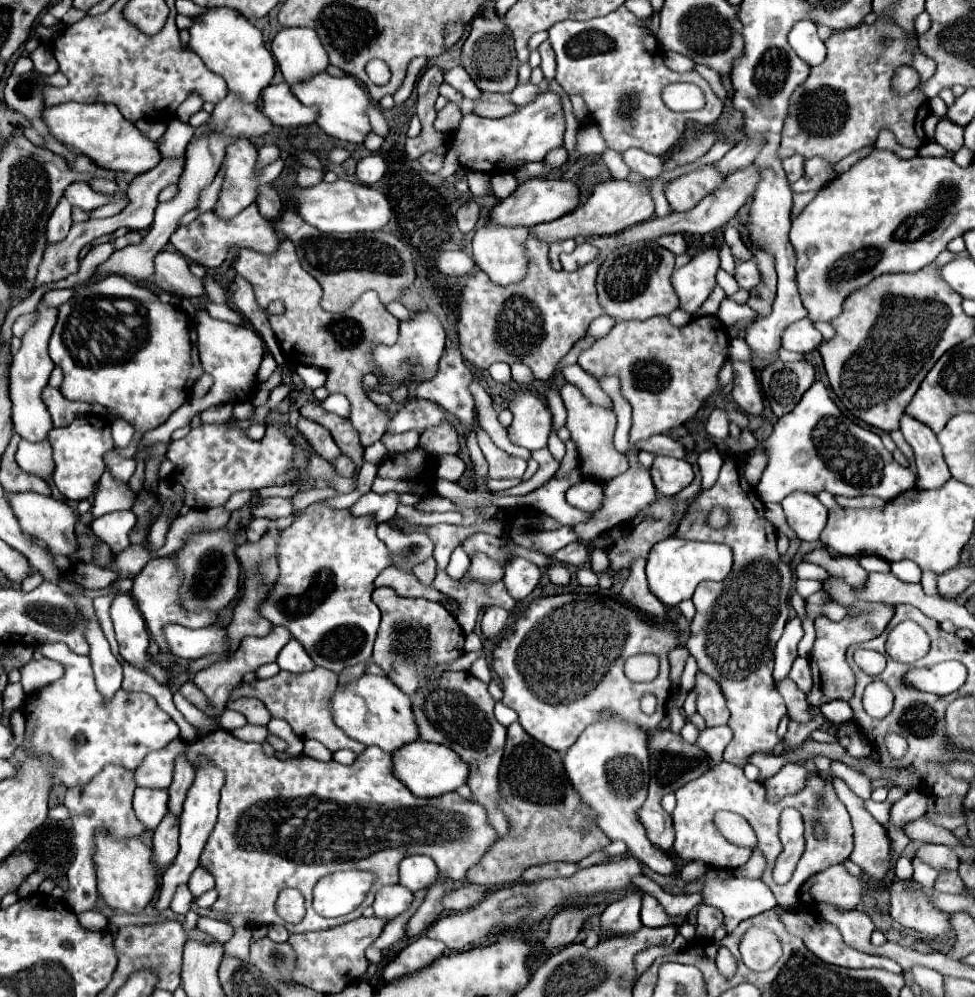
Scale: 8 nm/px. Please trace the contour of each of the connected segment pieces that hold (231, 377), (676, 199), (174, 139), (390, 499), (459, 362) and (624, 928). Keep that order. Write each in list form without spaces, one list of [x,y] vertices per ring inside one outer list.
[[[199,311],[195,315],[195,329],[197,329],[197,347],[199,347],[199,357],[201,357],[201,365],[203,365],[203,371],[209,373],[213,377],[213,387],[209,389],[209,393],[203,397],[203,399],[189,399],[181,405],[181,409],[177,409],[169,419],[167,423],[159,425],[157,429],[153,431],[147,431],[143,435],[143,447],[141,451],[137,453],[139,459],[145,459],[147,455],[147,449],[159,441],[163,443],[169,443],[169,437],[175,429],[179,427],[185,427],[187,423],[191,423],[191,419],[195,415],[199,415],[201,411],[213,407],[213,405],[219,405],[219,403],[227,403],[227,401],[237,401],[237,399],[251,399],[253,397],[253,387],[255,387],[255,373],[261,365],[261,359],[263,359],[263,353],[265,353],[265,345],[263,345],[263,339],[249,327],[249,325],[231,325],[231,323],[225,323],[225,321],[217,321],[217,319],[211,319],[207,315],[207,311]]]
[[[703,165],[687,175],[669,181],[665,185],[665,197],[673,211],[689,211],[707,193],[713,193],[721,181],[725,181],[725,177],[715,169],[715,165]]]
[[[173,119],[165,131],[165,143],[159,147],[163,159],[179,159],[185,153],[185,147],[191,139],[195,129],[191,125],[185,125],[177,119]]]
[[[369,491],[367,495],[363,495],[349,511],[353,517],[361,517],[361,513],[371,515],[375,525],[389,521],[395,515],[395,509],[399,505],[399,495],[397,493],[389,493],[389,495],[377,495],[373,491]]]
[[[447,347],[439,363],[439,373],[429,383],[417,385],[415,395],[441,405],[445,411],[455,415],[467,429],[473,427],[475,403],[469,393],[473,373],[465,365],[463,357],[455,353],[455,347]]]
[[[637,889],[629,891],[623,899],[611,903],[601,913],[601,935],[605,933],[633,933],[641,927],[639,919],[641,895]]]

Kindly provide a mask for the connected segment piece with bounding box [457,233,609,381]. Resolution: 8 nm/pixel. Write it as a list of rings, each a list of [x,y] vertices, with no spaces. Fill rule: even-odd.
[[[533,233],[527,237],[525,249],[529,271],[525,279],[515,285],[493,285],[483,271],[473,271],[467,277],[457,319],[459,349],[465,361],[479,371],[495,361],[523,361],[531,367],[535,379],[549,381],[557,363],[569,353],[575,341],[587,333],[589,323],[603,313],[597,303],[595,277],[597,267],[609,251],[601,251],[597,261],[569,273],[551,267],[549,245],[539,241]]]

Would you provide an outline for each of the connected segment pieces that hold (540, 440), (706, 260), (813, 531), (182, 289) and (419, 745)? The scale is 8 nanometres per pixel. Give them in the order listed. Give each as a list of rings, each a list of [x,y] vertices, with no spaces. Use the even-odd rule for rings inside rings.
[[[517,387],[509,397],[507,409],[513,413],[513,423],[507,433],[515,445],[527,447],[529,451],[547,447],[553,415],[541,397],[529,387]]]
[[[705,249],[695,255],[685,267],[675,269],[671,283],[679,295],[679,307],[687,313],[697,313],[715,287],[715,273],[719,269],[719,249]]]
[[[795,491],[781,501],[789,527],[801,541],[817,541],[827,523],[827,509],[819,499],[805,491]]]
[[[159,251],[159,255],[155,255],[155,273],[151,275],[151,281],[163,291],[175,293],[179,297],[205,295],[203,279],[191,275],[187,259],[175,251]],[[163,279],[171,279],[171,281],[163,281]]]
[[[411,741],[393,753],[393,773],[413,795],[437,797],[437,795],[455,791],[457,787],[465,785],[469,769],[459,759],[459,755],[455,751],[451,751],[449,747],[443,747],[439,743]]]

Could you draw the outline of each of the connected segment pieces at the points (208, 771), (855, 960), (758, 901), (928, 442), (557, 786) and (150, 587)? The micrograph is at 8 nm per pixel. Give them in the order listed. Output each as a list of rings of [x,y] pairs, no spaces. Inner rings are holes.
[[[205,759],[201,761],[201,767],[197,769],[197,775],[195,775],[195,781],[187,793],[187,801],[183,805],[183,813],[181,813],[181,833],[179,833],[179,853],[175,857],[175,861],[167,867],[167,871],[163,873],[161,877],[161,885],[159,885],[159,891],[157,891],[157,901],[155,901],[155,909],[159,913],[167,911],[169,909],[169,903],[177,891],[179,885],[187,885],[189,883],[189,877],[191,873],[195,871],[195,867],[199,865],[199,855],[203,851],[203,845],[217,821],[217,803],[219,803],[219,789],[223,787],[223,773],[207,763]]]
[[[779,909],[781,913],[781,919],[787,927],[789,933],[797,935],[803,939],[803,943],[807,945],[807,949],[811,953],[815,953],[821,961],[827,961],[831,965],[841,965],[841,967],[849,967],[849,969],[865,969],[865,967],[875,967],[875,969],[887,969],[887,971],[893,971],[893,973],[901,973],[901,967],[891,961],[891,959],[885,959],[885,957],[879,957],[875,955],[867,955],[867,953],[861,953],[857,949],[851,949],[843,943],[841,939],[841,933],[837,931],[837,927],[829,925],[825,919],[821,919],[819,915],[811,913],[811,911],[801,911],[801,913],[795,913],[795,911],[789,911],[789,909]]]
[[[711,869],[703,877],[703,903],[723,911],[727,931],[733,931],[733,927],[737,927],[743,919],[755,917],[763,911],[777,907],[771,889],[761,879],[731,877],[727,881],[721,881],[711,879]]]
[[[903,415],[901,419],[901,433],[915,453],[917,487],[919,489],[941,487],[951,477],[951,473],[943,459],[943,451],[937,441],[937,435],[925,423],[909,415]]]
[[[519,723],[507,727],[505,755],[499,769],[499,809],[503,809],[509,821],[509,833],[499,837],[483,855],[483,861],[467,871],[467,883],[515,883],[521,873],[533,865],[551,861],[575,863],[611,843],[593,821],[585,821],[589,813],[579,803],[579,797],[565,775],[561,755],[531,739]],[[539,821],[547,821],[549,825],[539,825]]]
[[[173,555],[171,557],[163,557],[163,559],[151,559],[143,571],[139,575],[133,577],[133,599],[137,601],[137,607],[149,627],[149,631],[153,633],[155,641],[161,652],[168,653],[166,642],[160,642],[163,639],[163,625],[167,623],[179,623],[183,627],[207,627],[217,623],[217,613],[209,611],[209,609],[201,609],[201,611],[185,611],[183,605],[179,603],[179,587],[183,583],[183,571],[179,569],[179,565],[175,565]]]

